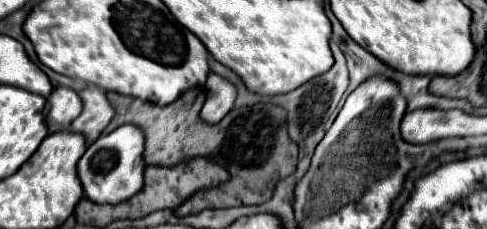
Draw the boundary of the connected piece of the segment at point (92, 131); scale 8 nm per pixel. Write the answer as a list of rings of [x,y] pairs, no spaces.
[[[85,87],[79,91],[79,97],[83,101],[81,115],[71,123],[71,131],[81,133],[87,137],[87,143],[97,141],[101,131],[109,125],[109,121],[115,115],[113,105],[107,101],[105,91],[97,87]]]

